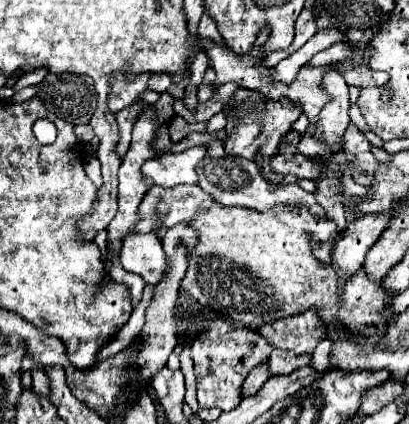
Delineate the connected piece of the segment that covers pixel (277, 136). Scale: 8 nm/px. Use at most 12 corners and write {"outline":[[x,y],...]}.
{"outline":[[237,89],[223,109],[229,155],[269,157],[301,115],[289,99]]}

